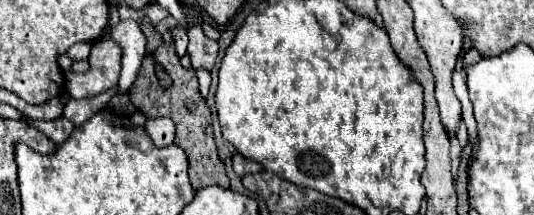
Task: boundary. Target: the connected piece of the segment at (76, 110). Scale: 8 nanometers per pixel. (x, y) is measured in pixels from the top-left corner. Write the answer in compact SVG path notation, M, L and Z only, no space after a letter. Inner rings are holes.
M117 86L105 90L103 94L99 94L99 96L95 96L95 98L81 98L81 100L69 98L69 102L67 102L65 108L63 108L63 116L65 116L67 120L71 120L75 126L79 126L79 124L85 122L87 118L91 118L95 112L99 112L115 94L117 94Z

